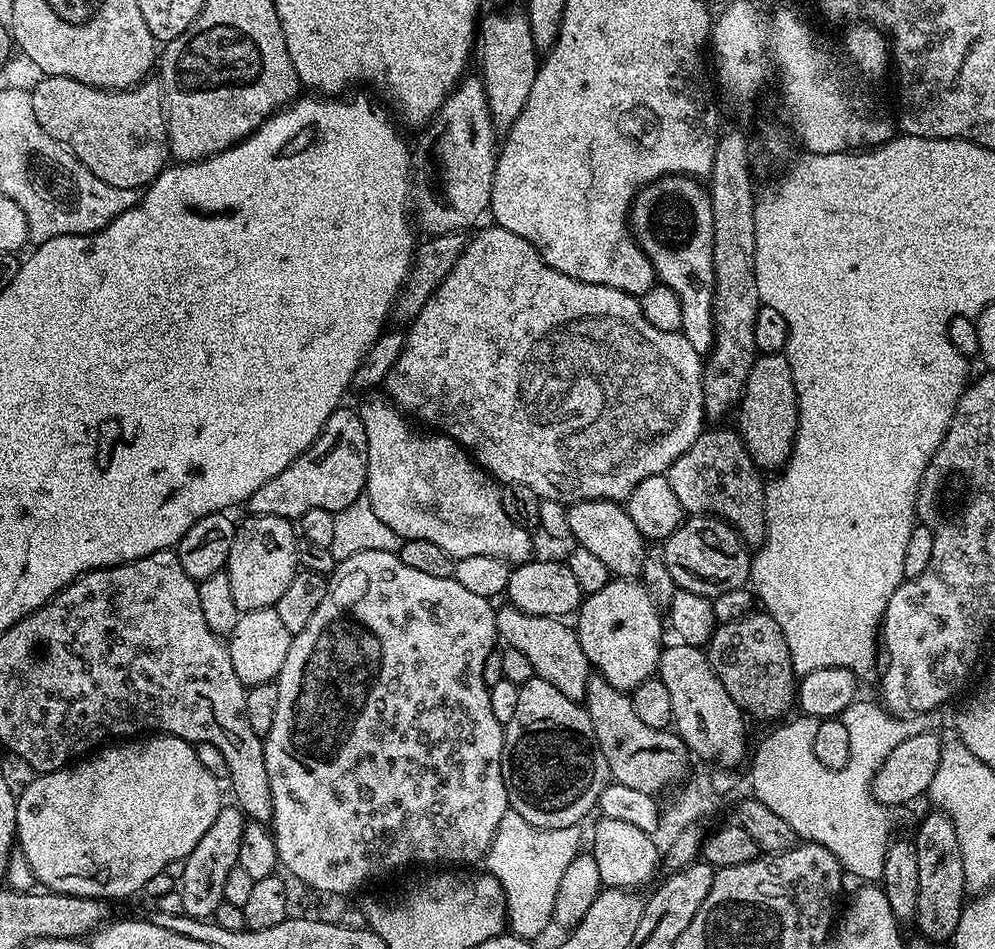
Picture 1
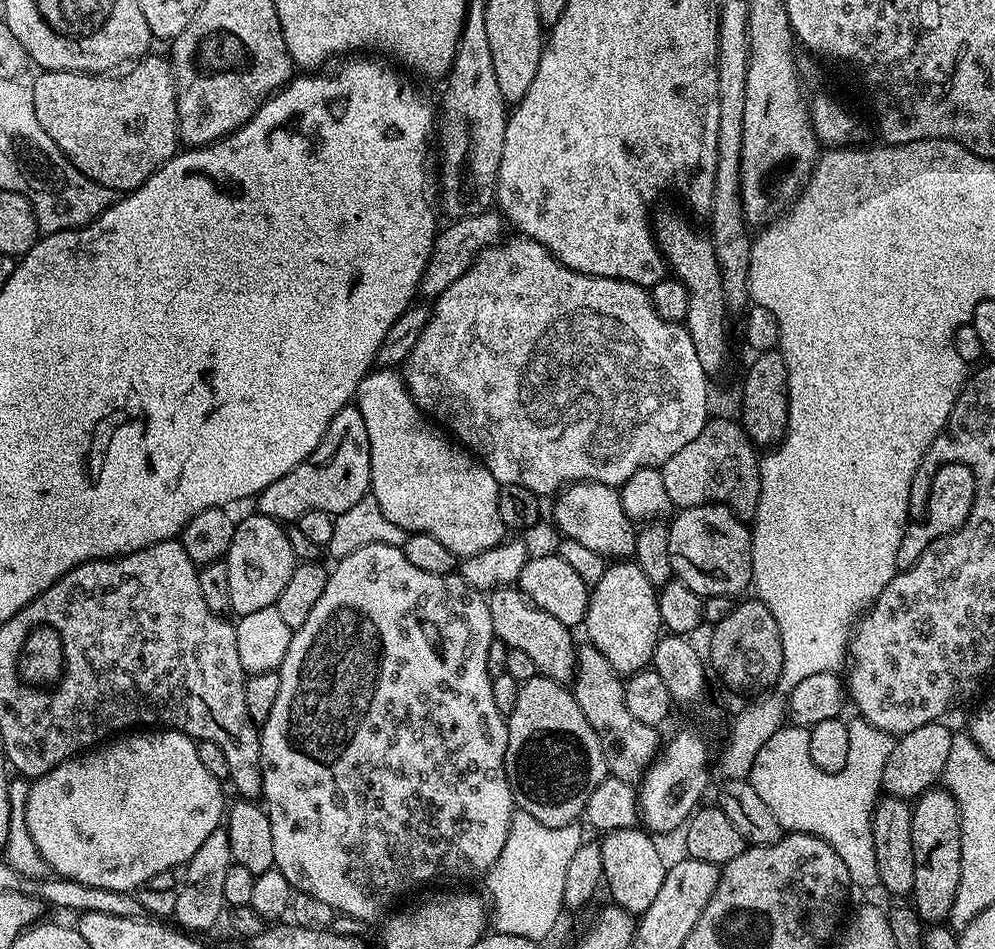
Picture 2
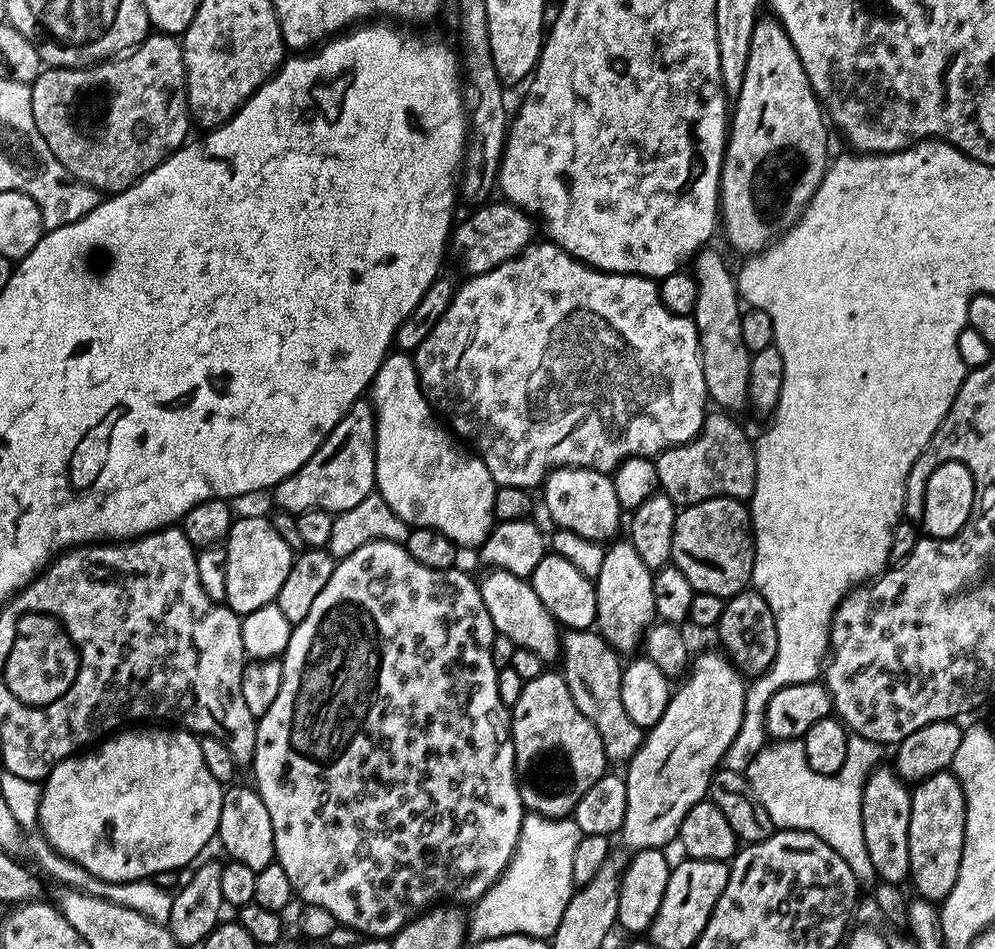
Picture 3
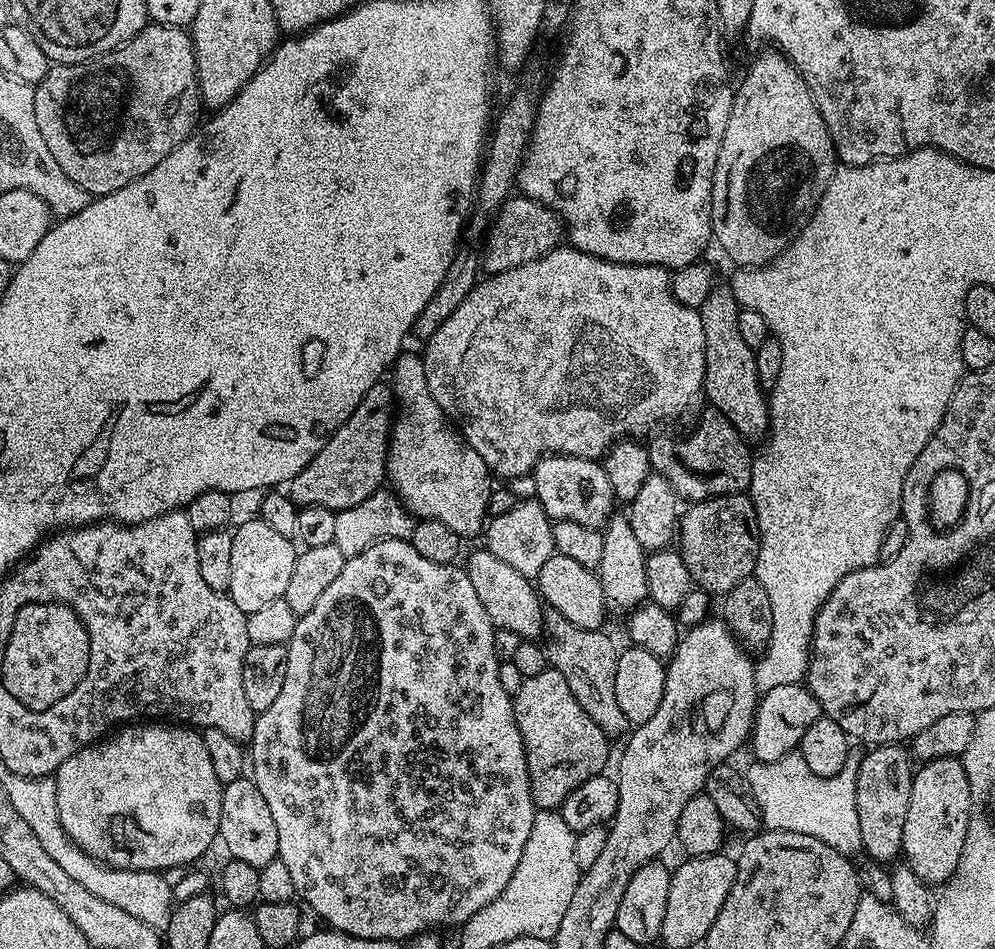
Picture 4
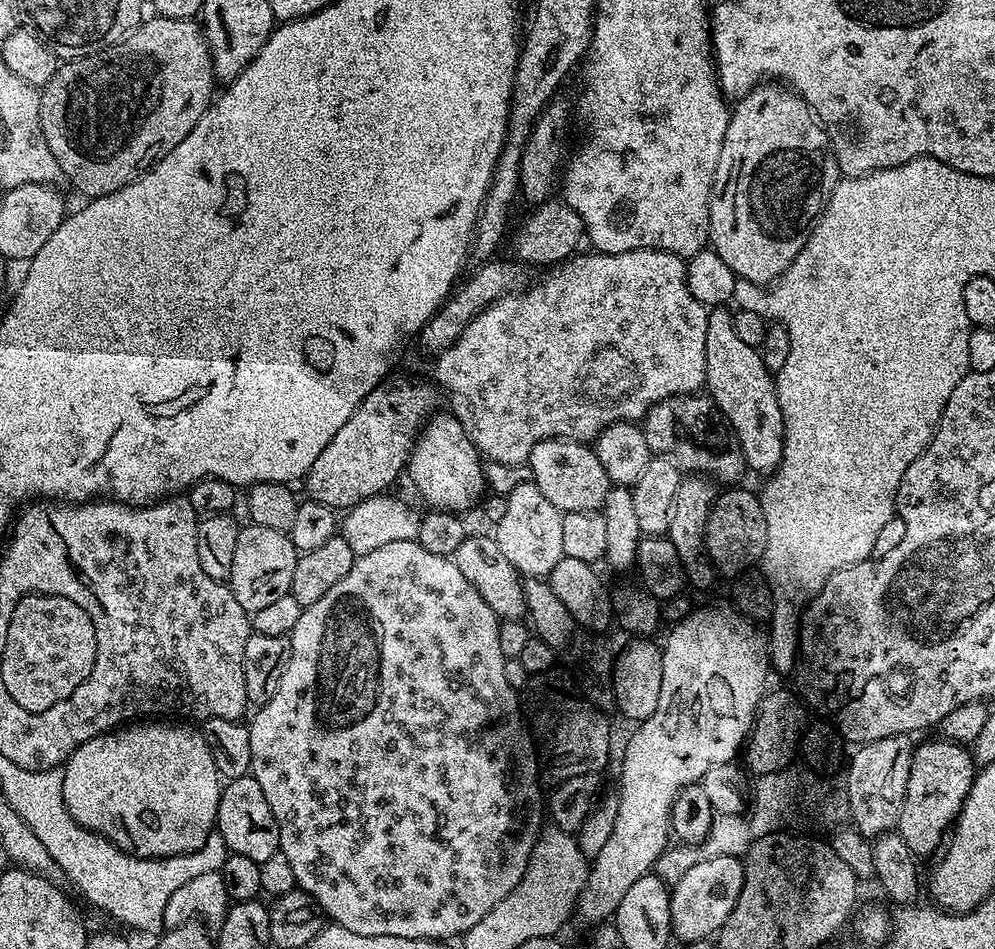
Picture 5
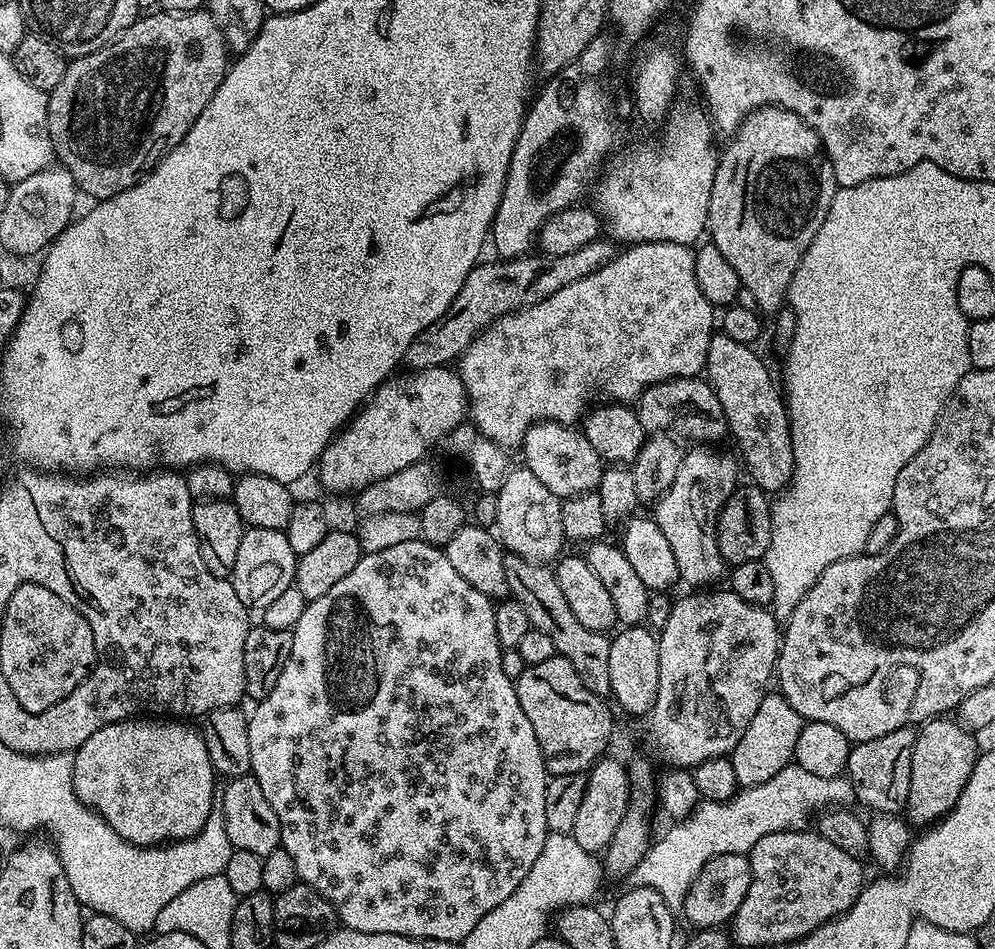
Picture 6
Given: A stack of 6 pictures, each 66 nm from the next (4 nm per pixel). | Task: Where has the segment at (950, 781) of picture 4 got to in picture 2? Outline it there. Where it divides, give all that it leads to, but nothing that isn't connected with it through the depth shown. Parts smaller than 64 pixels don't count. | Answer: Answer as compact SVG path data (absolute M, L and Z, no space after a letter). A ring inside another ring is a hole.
M943 786L927 788L911 805L914 834L914 886L911 903L921 921L936 926L952 915L958 878L962 878L962 830L954 798Z

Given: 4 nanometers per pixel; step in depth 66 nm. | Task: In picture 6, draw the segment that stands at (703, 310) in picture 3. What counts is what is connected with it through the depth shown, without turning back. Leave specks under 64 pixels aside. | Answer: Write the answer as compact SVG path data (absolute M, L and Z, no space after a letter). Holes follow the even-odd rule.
M713 335L708 347L706 379L718 398L719 411L728 419L728 428L736 439L735 451L743 467L744 464L748 467L748 476L752 479L749 481L766 493L779 494L794 474L788 410L777 381L776 384L772 381L767 366L752 351L749 345L734 342L734 338Z

